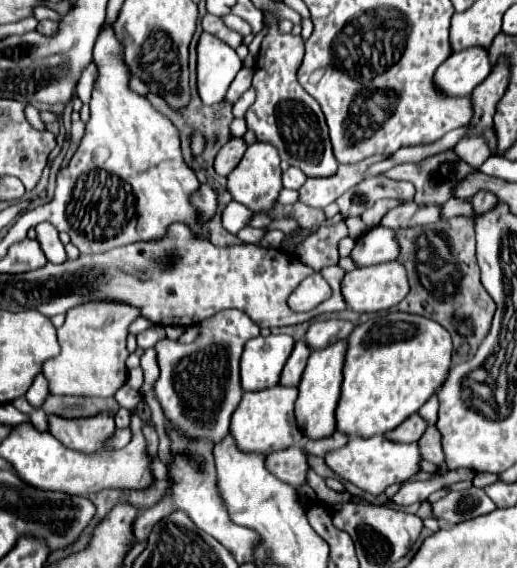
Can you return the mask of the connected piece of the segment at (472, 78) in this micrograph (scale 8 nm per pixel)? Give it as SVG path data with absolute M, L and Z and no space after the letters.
M471 47L451 57L435 71L433 85L445 97L469 97L471 91L491 73L487 49Z

